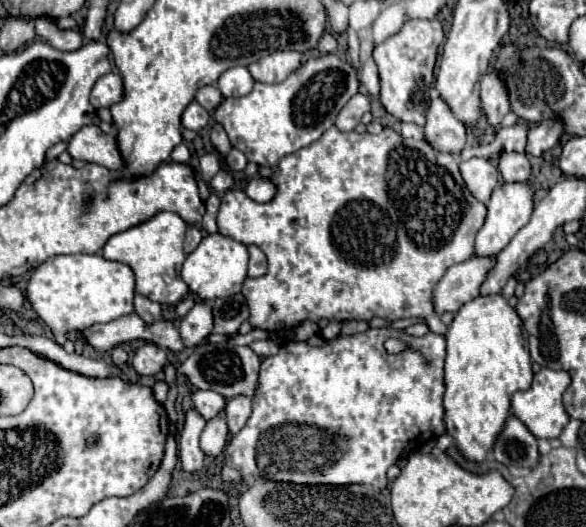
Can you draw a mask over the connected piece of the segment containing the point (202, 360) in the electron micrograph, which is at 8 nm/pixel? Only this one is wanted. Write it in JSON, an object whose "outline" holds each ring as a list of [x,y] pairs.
{"outline":[[[203,342],[193,350],[193,354],[179,366],[179,372],[189,378],[189,382],[199,390],[213,390],[223,398],[231,400],[235,396],[255,396],[259,384],[259,356],[249,346],[227,346]]]}

